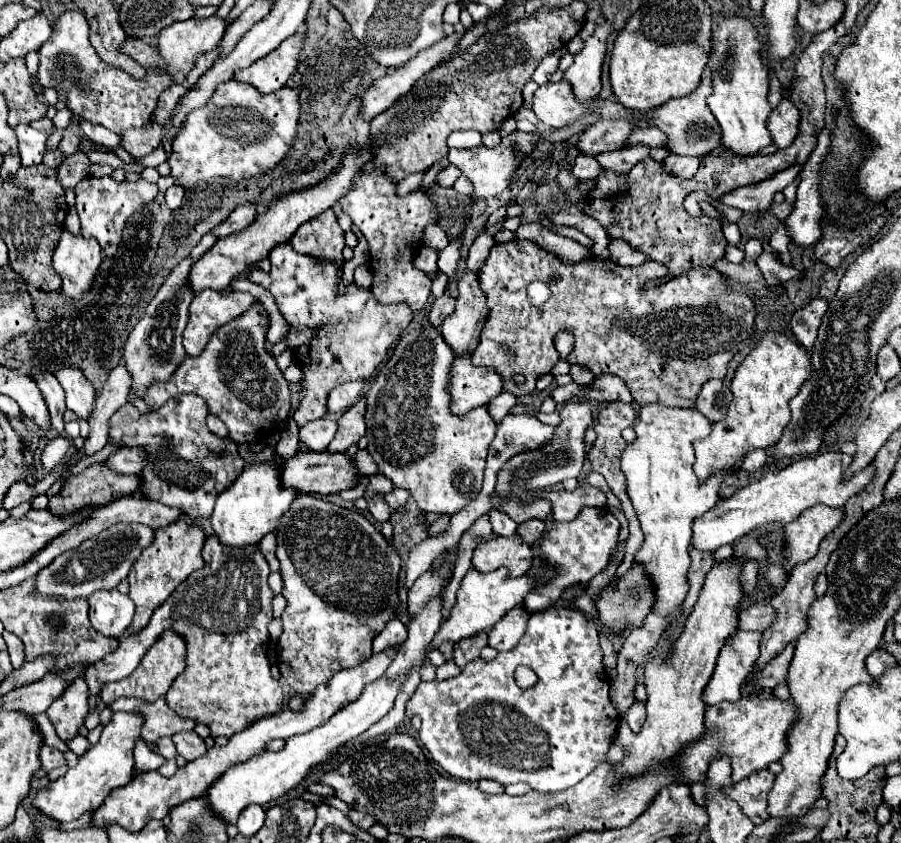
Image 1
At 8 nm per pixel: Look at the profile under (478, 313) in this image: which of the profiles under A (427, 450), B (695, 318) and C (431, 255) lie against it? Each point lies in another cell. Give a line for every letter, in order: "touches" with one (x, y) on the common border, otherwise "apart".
A: touches (447, 342)
B: touches (487, 312)
C: apart

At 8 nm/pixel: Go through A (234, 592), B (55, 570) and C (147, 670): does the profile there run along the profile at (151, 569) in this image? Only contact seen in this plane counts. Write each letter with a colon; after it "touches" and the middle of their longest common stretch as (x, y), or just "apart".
A: touches (174, 589)
B: touches (139, 554)
C: apart

